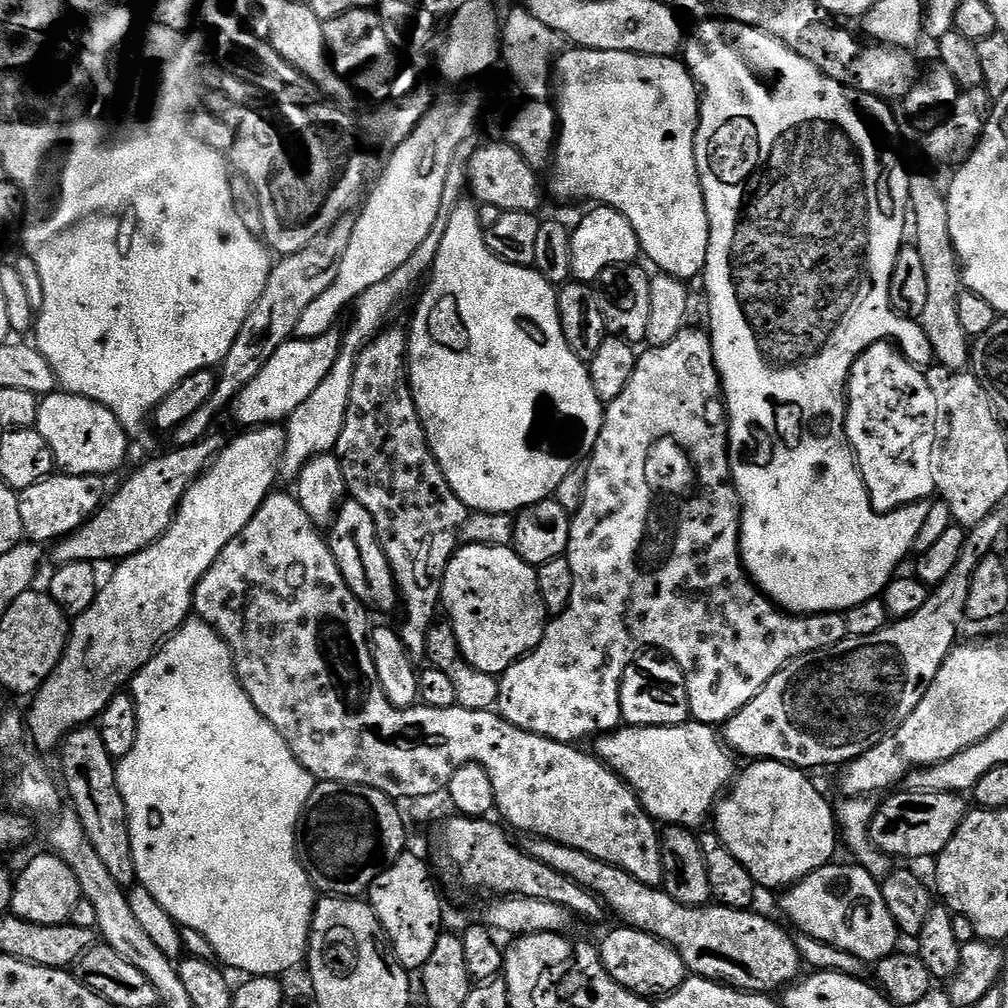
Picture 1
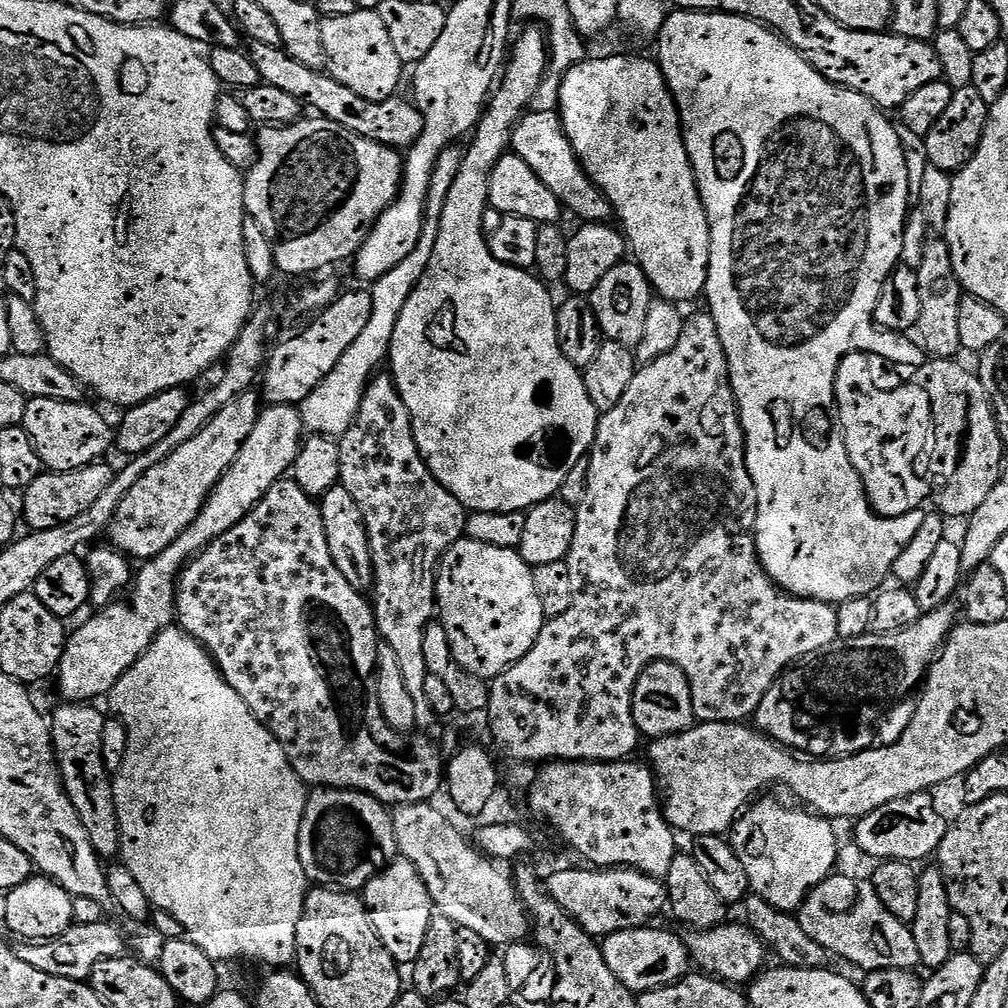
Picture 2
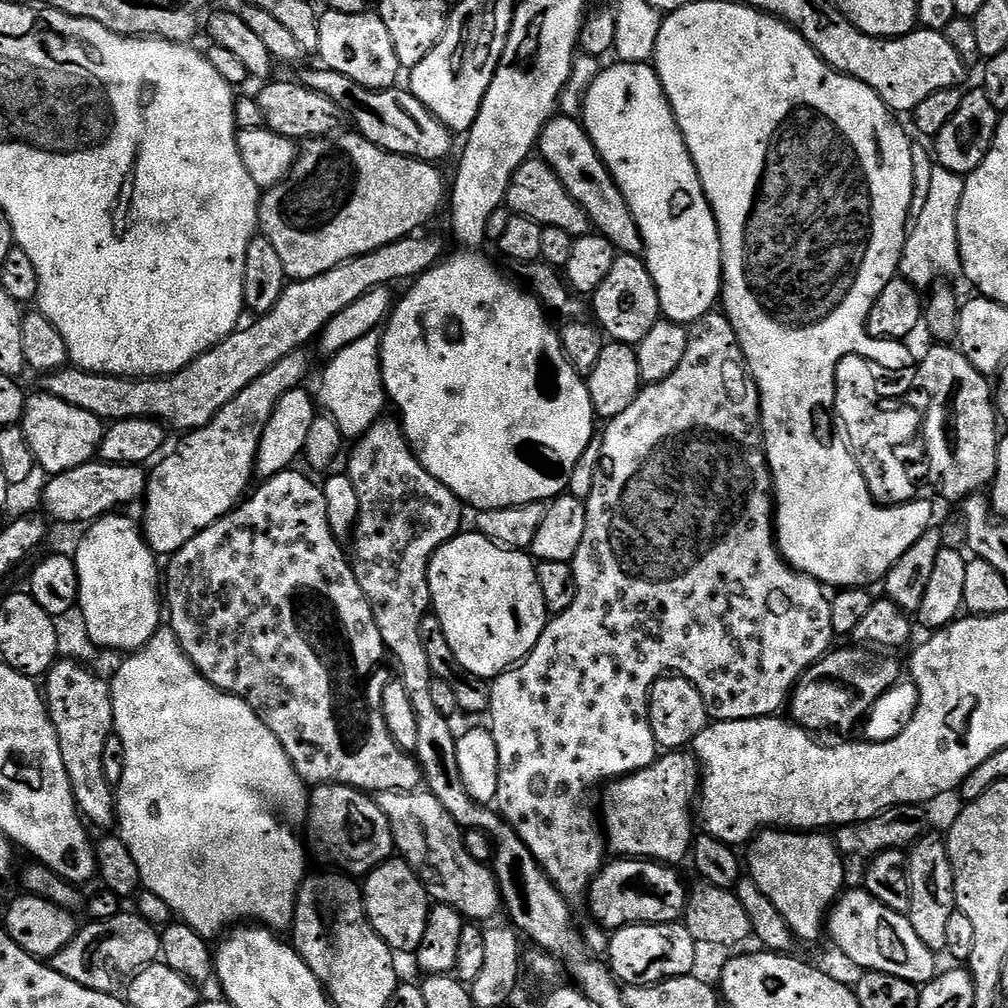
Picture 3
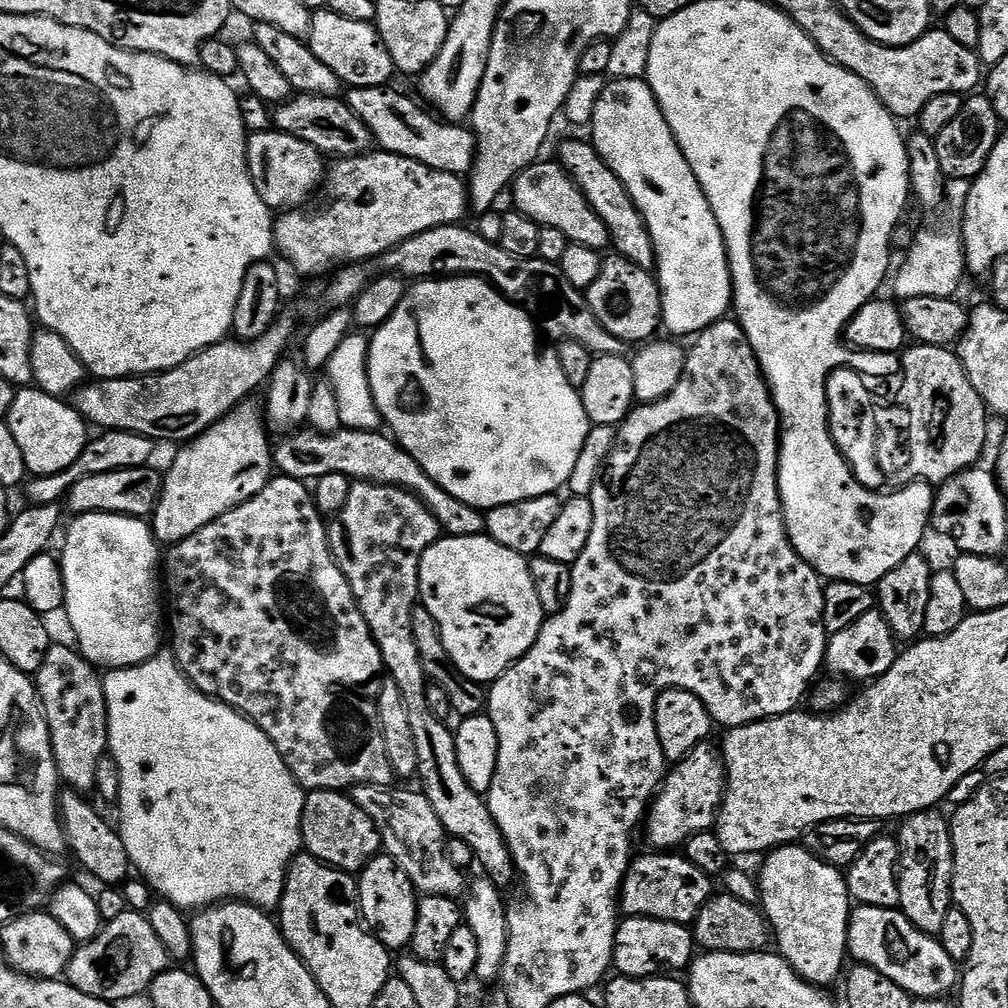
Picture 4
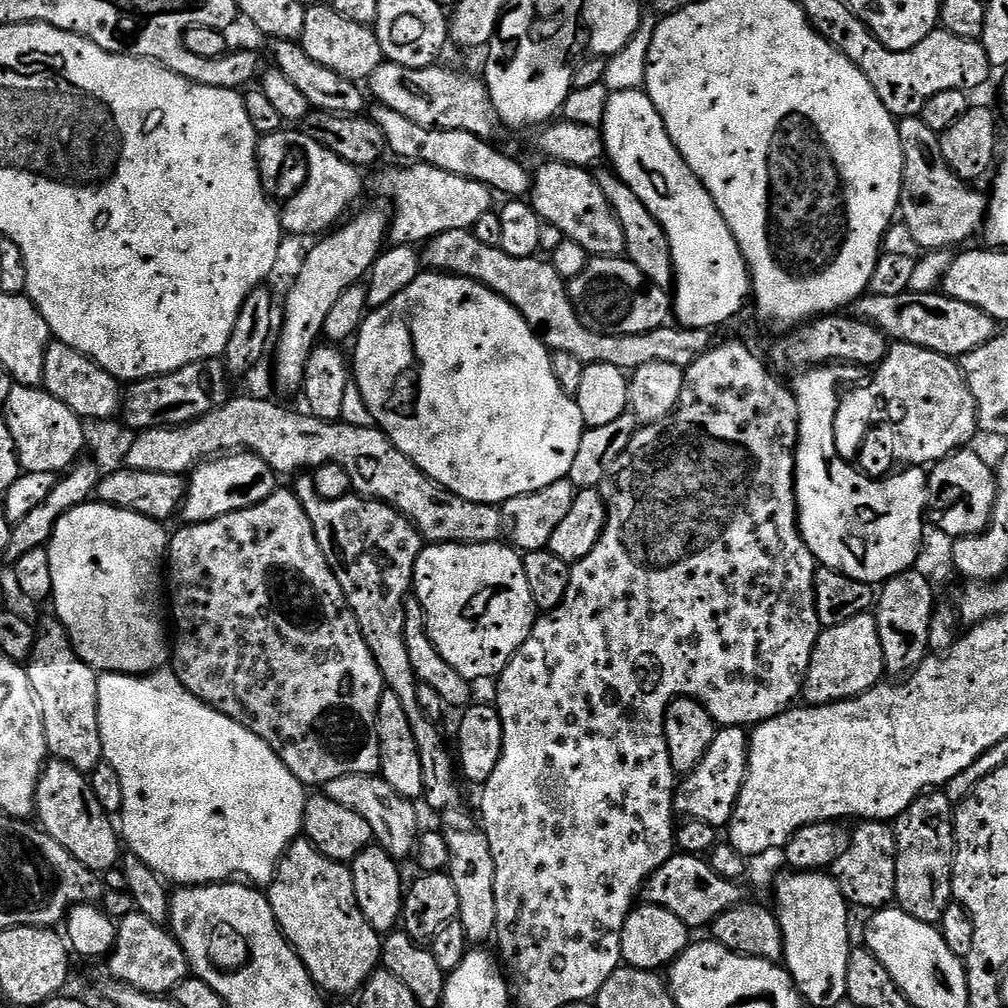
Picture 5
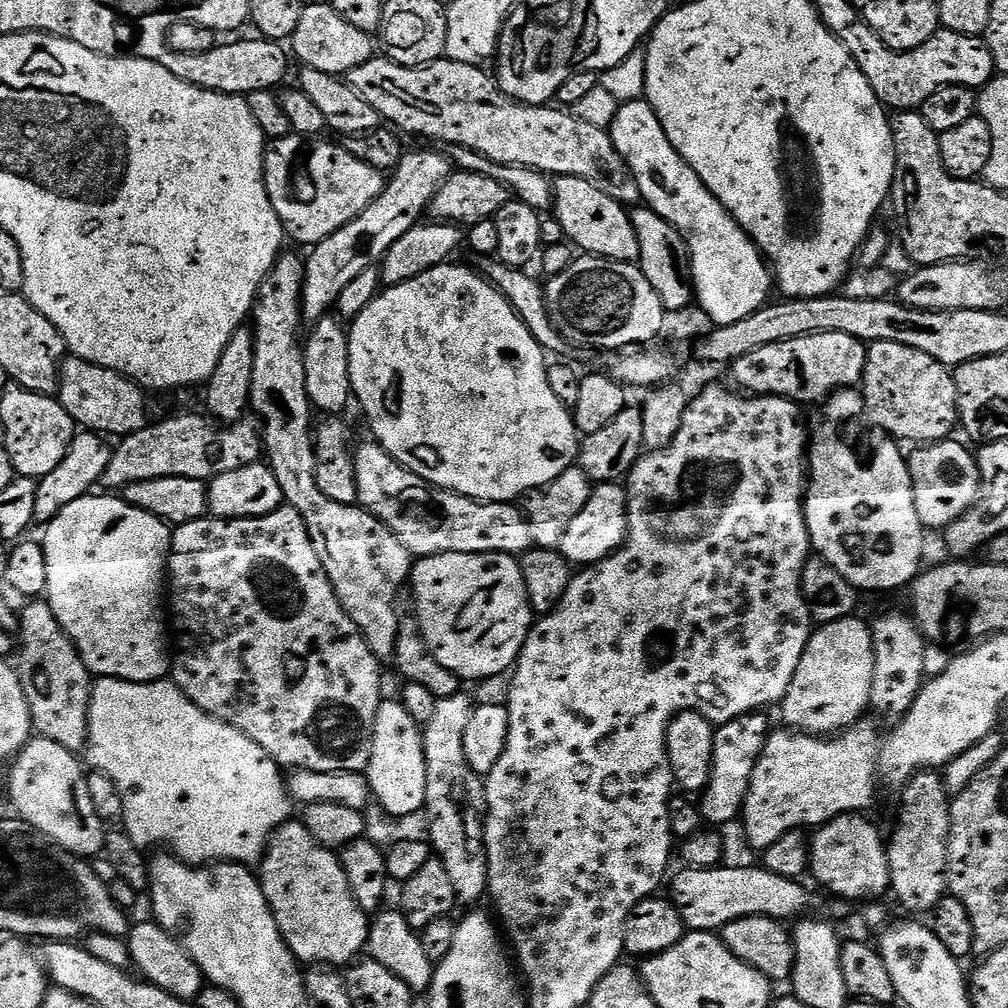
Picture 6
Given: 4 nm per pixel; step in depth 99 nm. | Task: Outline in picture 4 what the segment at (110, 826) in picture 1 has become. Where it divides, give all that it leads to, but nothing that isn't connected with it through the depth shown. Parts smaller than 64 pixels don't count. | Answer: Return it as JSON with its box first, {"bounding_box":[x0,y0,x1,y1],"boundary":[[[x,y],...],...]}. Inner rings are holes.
{"bounding_box":[34,642,108,794],"boundary":[[[56,642],[46,654],[46,662],[35,672],[34,683],[44,707],[61,781],[81,794],[91,793],[96,786],[98,762],[108,752],[108,711],[101,673],[75,647]]]}

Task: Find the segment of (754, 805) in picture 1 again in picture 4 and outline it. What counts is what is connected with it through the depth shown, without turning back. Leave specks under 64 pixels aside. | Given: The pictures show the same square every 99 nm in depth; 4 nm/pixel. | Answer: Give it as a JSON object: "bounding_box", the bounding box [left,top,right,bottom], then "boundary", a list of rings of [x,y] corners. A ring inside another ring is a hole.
{"bounding_box":[758,842,854,986],"boundary":[[[793,842],[790,844],[781,844],[780,847],[772,849],[763,857],[764,865],[761,866],[760,872],[758,871],[758,900],[762,905],[762,911],[770,921],[771,931],[780,939],[780,948],[778,948],[779,955],[783,956],[793,970],[797,972],[803,980],[808,981],[810,984],[817,986],[828,986],[824,984],[832,984],[836,979],[841,979],[842,973],[845,971],[846,963],[849,959],[850,953],[848,951],[848,920],[852,917],[852,909],[854,901],[848,894],[848,881],[845,873],[839,868],[835,868],[832,864],[827,864],[826,861],[815,856],[814,853],[809,852],[807,848],[801,846],[799,843]]]}

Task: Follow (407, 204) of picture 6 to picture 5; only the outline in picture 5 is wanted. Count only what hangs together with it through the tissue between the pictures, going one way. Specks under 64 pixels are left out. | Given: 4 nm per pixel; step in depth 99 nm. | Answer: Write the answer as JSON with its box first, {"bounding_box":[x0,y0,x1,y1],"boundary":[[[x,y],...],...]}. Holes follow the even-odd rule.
{"bounding_box":[274,212,390,393],"boundary":[[[360,212],[349,224],[343,224],[321,235],[313,243],[317,244],[305,254],[296,272],[296,281],[284,300],[284,321],[281,324],[279,321],[278,339],[274,344],[276,388],[280,392],[299,393],[303,389],[306,362],[310,362],[312,349],[321,343],[331,308],[337,304],[338,298],[342,298],[342,294],[346,294],[346,290],[350,290],[350,286],[361,283],[367,277],[372,271],[372,263],[385,251],[390,227],[389,213]]]}

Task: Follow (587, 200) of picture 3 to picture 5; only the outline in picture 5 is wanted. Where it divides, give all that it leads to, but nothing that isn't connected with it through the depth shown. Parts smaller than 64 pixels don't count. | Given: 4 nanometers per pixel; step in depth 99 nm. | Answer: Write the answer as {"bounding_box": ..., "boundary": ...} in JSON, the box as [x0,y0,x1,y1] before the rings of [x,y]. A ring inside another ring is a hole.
{"bounding_box":[595,171,676,289],"boundary":[[[597,171],[595,177],[602,194],[606,194],[606,202],[610,202],[624,231],[624,251],[627,259],[632,260],[634,266],[638,266],[638,270],[642,270],[642,274],[646,274],[646,278],[650,282],[654,282],[659,288],[671,289],[676,271],[672,265],[670,242],[666,238],[662,226],[656,221],[654,214],[650,214],[650,210],[646,210],[642,198],[638,198],[638,194],[634,194],[634,190],[630,190],[630,186],[626,186],[626,182],[622,182],[615,171],[607,171]]]}

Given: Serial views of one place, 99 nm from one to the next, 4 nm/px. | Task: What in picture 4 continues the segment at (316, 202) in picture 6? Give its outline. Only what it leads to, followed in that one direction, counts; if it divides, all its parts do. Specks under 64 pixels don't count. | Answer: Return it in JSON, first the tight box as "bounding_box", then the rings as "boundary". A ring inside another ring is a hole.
{"bounding_box":[247,130,326,210],"boundary":[[[269,130],[263,133],[264,146],[250,140],[247,144],[248,165],[252,181],[260,192],[260,197],[273,210],[291,210],[301,207],[312,191],[321,187],[326,176],[325,157],[302,138],[296,138],[279,130]]]}

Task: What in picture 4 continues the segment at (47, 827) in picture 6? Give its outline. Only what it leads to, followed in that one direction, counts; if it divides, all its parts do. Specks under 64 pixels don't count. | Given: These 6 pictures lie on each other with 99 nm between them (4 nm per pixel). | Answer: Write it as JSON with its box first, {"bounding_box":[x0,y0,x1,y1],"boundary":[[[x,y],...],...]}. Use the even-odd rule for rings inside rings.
{"bounding_box":[59,790,130,886],"boundary":[[[68,790],[59,797],[60,818],[64,825],[67,847],[72,848],[76,860],[92,876],[97,876],[104,886],[120,886],[129,879],[130,865],[126,846],[122,842],[119,831],[104,821],[104,816],[81,793]]]}

